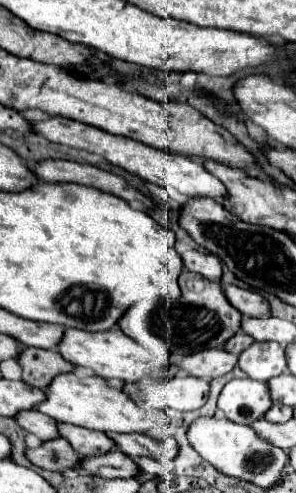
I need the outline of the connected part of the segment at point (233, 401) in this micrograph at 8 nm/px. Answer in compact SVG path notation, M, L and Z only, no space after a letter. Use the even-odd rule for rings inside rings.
M233 379L219 395L219 409L225 413L225 417L243 425L263 419L271 405L273 401L267 383L253 379Z

